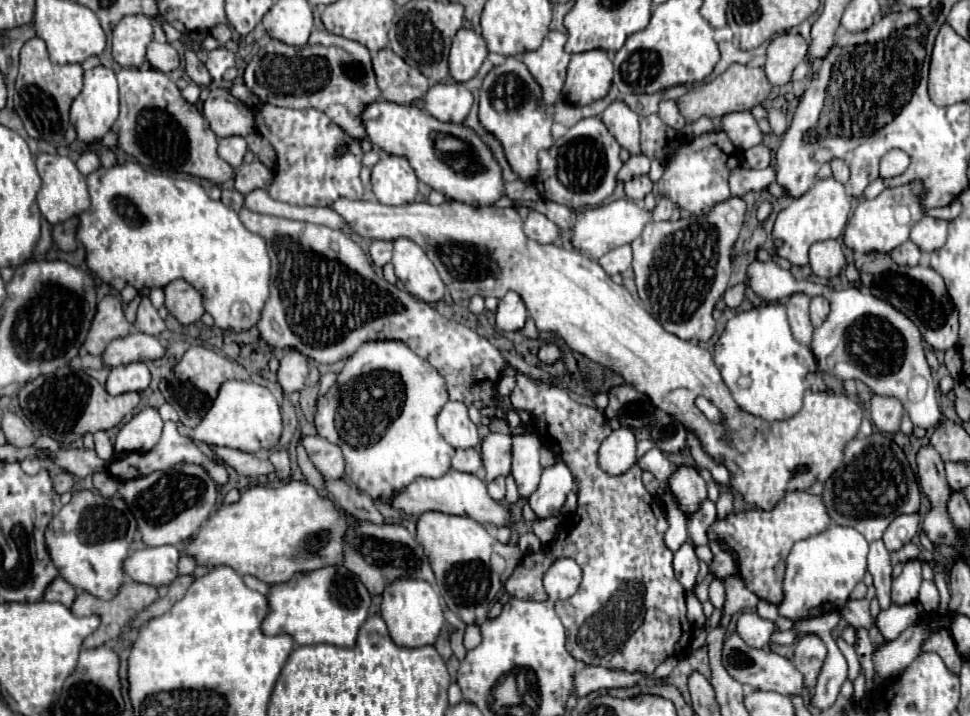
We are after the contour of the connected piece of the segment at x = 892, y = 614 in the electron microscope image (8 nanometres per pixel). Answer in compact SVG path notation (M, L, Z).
M892 604L888 610L880 610L878 612L874 626L878 626L878 630L882 630L882 636L886 640L894 640L908 626L918 622L918 618L920 618L920 612L918 612L916 604L908 604L908 606Z

